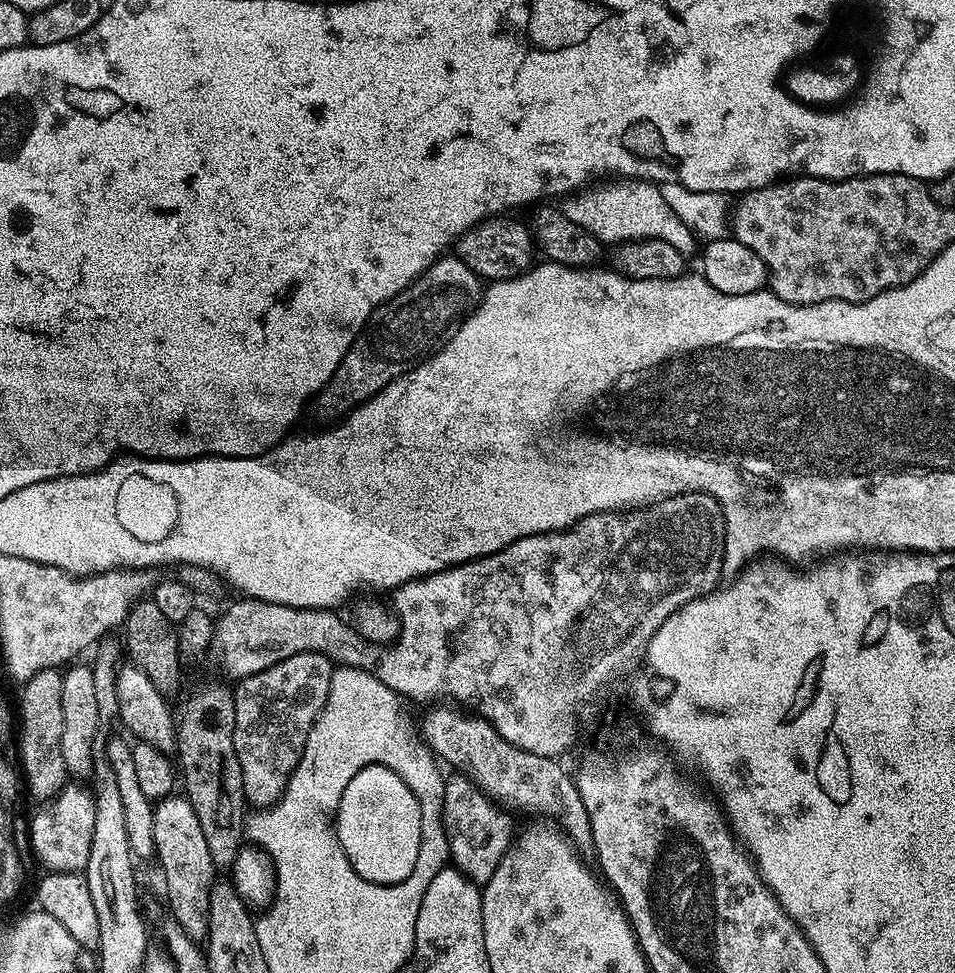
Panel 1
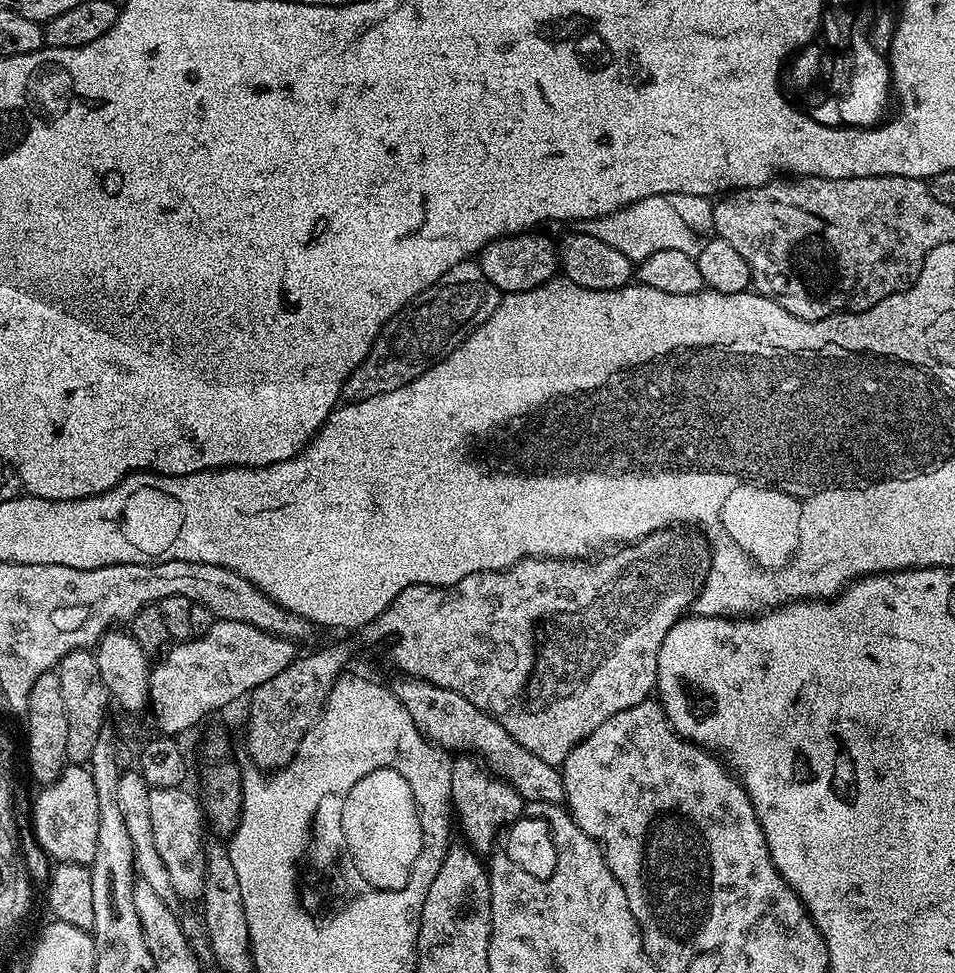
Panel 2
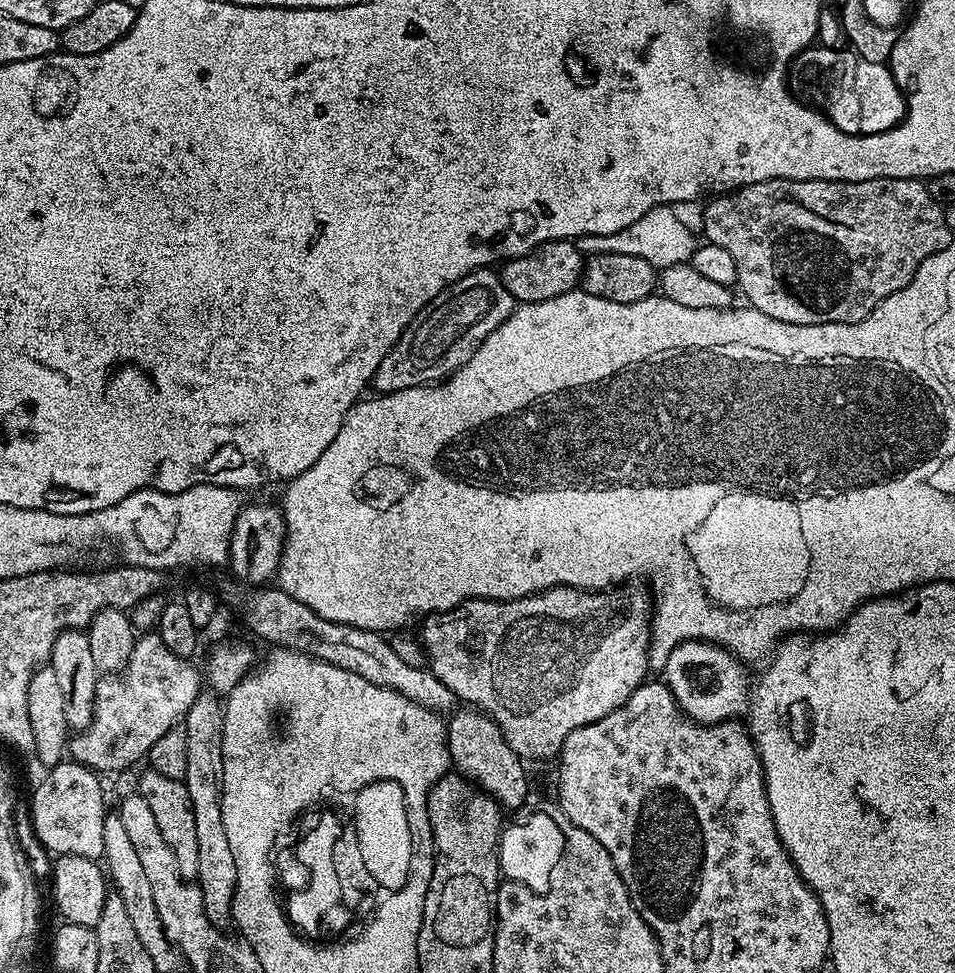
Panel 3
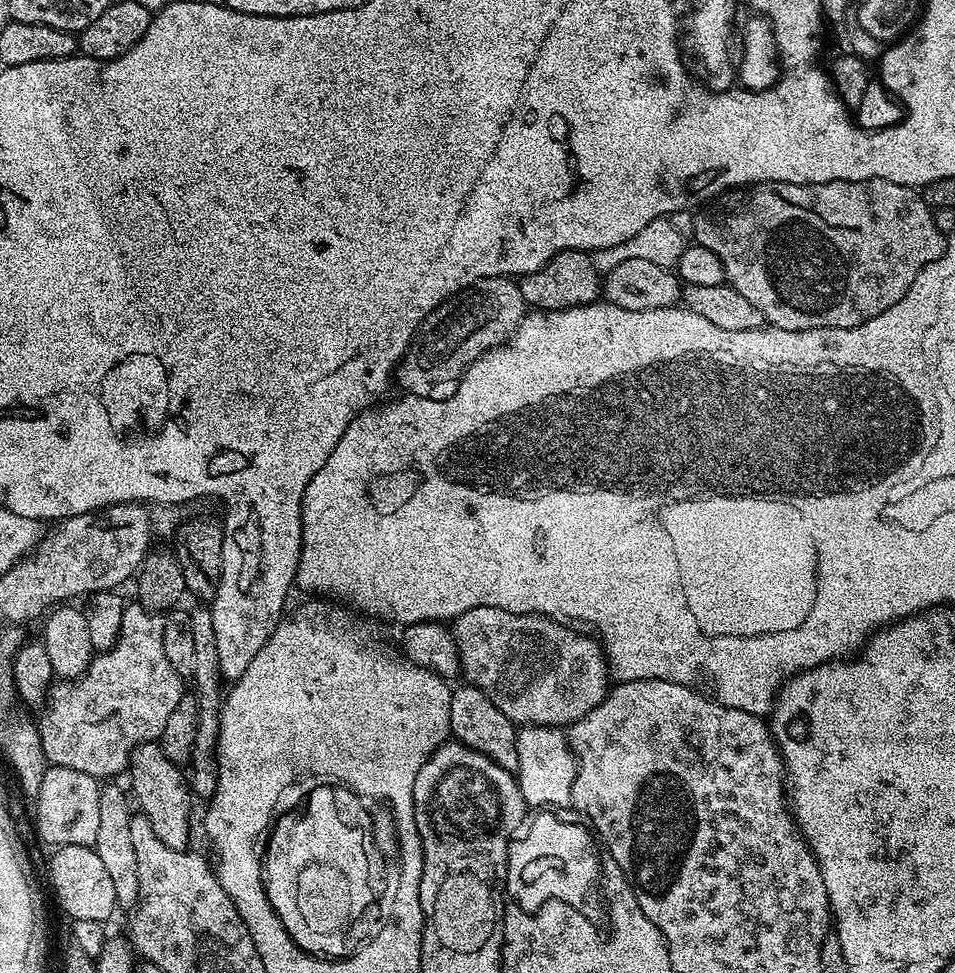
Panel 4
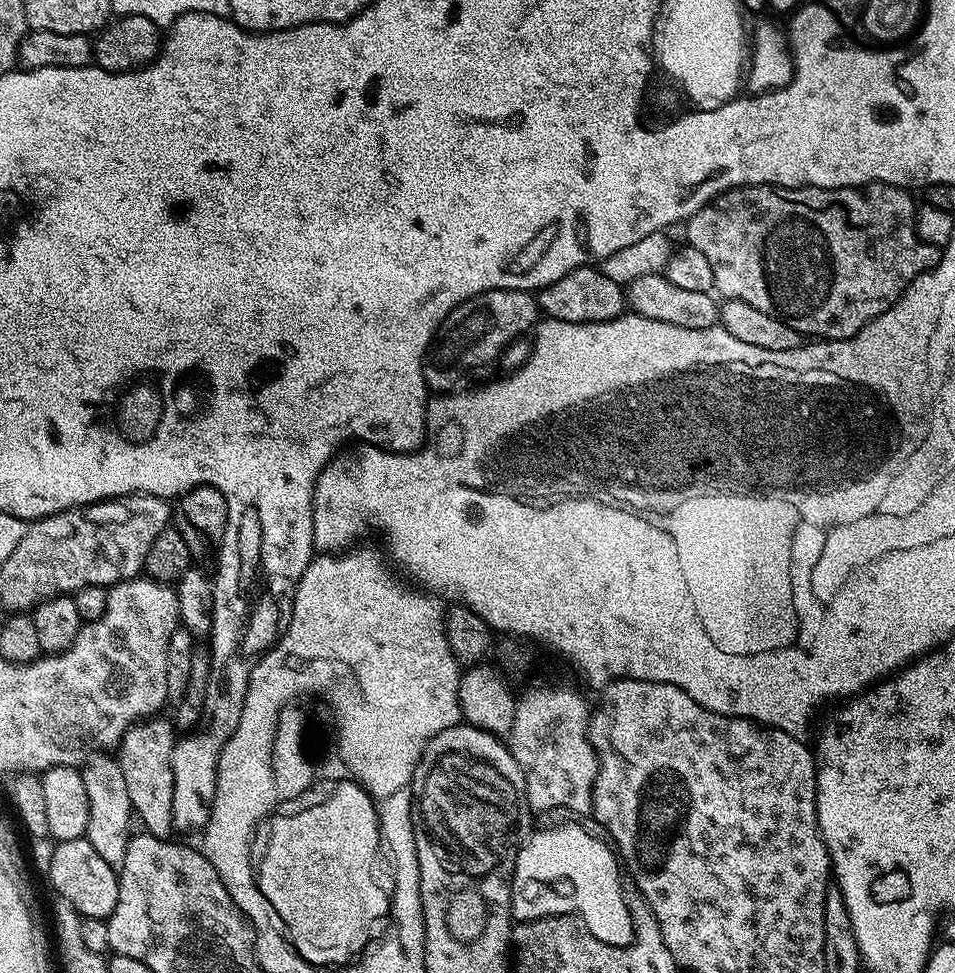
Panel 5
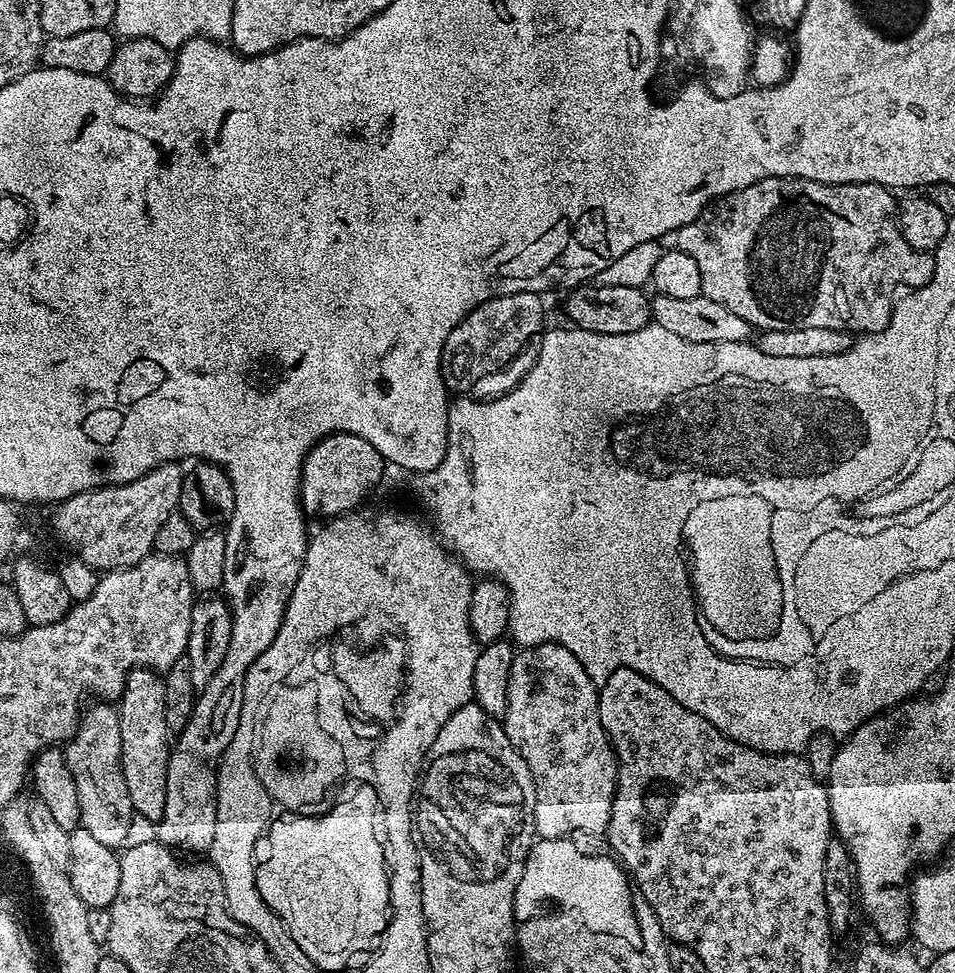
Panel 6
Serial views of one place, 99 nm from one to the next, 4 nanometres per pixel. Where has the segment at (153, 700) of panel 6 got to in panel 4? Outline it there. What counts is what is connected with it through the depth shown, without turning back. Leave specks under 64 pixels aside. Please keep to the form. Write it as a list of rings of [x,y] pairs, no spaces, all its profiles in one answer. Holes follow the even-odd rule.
[[[153,742],[151,744],[140,744],[138,745],[134,751],[132,751],[132,759],[130,761],[130,773],[132,772],[132,792],[131,795],[134,797],[136,795],[136,800],[140,803],[139,811],[146,817],[146,819],[150,822],[150,826],[154,826],[154,834],[158,834],[158,838],[165,846],[170,846],[170,850],[178,850],[179,852],[185,851],[189,847],[188,839],[192,836],[192,804],[194,805],[194,797],[190,791],[189,785],[186,783],[186,776],[182,773],[181,765],[173,763],[170,758],[163,753],[163,750],[160,748],[159,743]]]

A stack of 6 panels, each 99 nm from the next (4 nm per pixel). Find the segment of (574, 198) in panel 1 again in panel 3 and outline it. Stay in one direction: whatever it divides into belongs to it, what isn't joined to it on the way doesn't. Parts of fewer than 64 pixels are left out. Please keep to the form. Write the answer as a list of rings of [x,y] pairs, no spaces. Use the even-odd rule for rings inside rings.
[[[670,206],[655,208],[638,222],[630,222],[626,230],[618,230],[618,234],[606,234],[605,236],[581,236],[578,240],[581,253],[597,256],[598,254],[630,254],[630,258],[646,258],[652,267],[659,270],[674,264],[687,264],[696,253],[698,247],[697,233],[686,229],[674,215]]]

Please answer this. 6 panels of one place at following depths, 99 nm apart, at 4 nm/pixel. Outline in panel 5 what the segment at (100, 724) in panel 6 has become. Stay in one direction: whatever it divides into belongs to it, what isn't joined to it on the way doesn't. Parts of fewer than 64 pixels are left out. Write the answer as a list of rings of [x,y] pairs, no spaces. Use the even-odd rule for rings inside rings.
[[[92,754],[83,765],[82,771],[86,782],[86,798],[90,798],[90,822],[86,839],[111,868],[119,869],[126,858],[126,846],[133,831],[132,824],[134,825],[130,793],[126,790],[122,766],[115,755]]]

